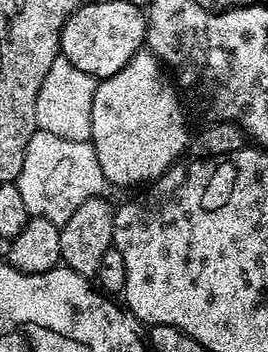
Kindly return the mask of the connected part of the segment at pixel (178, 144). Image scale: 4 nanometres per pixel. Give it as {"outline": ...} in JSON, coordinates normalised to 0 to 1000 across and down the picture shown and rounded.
{"outline":[[[541,136],[504,159],[489,159],[481,179],[444,193],[429,216],[366,230],[354,284],[340,295],[343,386],[336,401],[347,406],[369,466],[384,480],[388,506],[410,526],[481,528],[519,517],[541,523],[582,514],[657,463],[649,457],[675,438],[687,440],[701,429],[713,366],[705,369],[698,352],[687,298],[694,301],[694,293],[664,247],[638,230],[619,190]]]}

